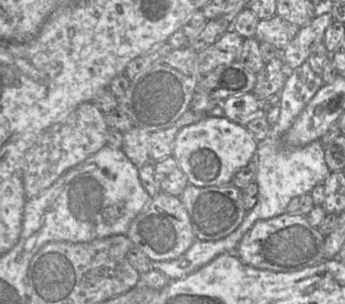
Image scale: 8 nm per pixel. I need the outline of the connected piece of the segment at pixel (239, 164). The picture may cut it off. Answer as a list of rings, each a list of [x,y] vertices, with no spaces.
[[[207,115],[179,130],[174,140],[172,156],[190,184],[197,187],[223,186],[230,184],[240,169],[255,160],[257,145],[257,140],[245,126],[225,116]]]

